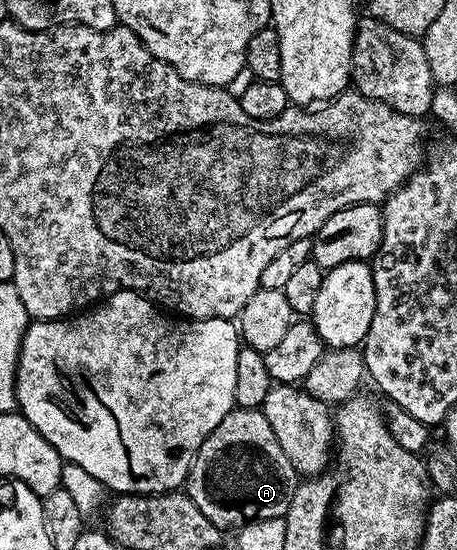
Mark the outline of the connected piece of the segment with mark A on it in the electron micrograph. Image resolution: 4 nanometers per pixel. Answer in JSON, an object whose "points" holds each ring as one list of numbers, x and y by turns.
{"points":[[233,408,202,440,202,448,192,461,186,479,186,493,188,499,210,520,210,524,217,526,221,532,232,532,246,525,248,522,283,518,290,508,290,500,294,496,298,485,298,475,294,464,286,460,286,452,282,452,282,444,278,444,278,436,274,436,274,428,270,428,270,420,266,420,263,409,241,410]]}

